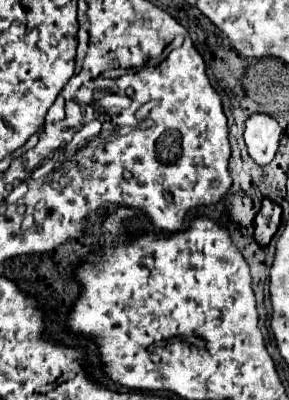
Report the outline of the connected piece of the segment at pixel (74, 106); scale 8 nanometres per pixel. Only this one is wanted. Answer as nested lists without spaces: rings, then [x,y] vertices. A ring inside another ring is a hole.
[[[73,98],[65,102],[65,118],[64,122],[66,123],[67,128],[77,129],[82,125],[83,120],[83,111],[79,104],[78,98]]]

